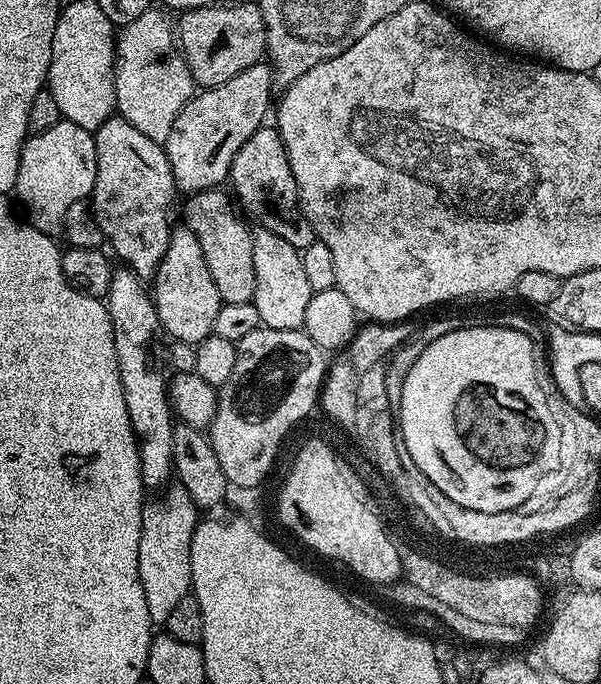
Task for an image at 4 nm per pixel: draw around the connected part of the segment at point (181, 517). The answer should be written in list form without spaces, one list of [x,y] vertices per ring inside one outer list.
[[[179,484],[171,485],[162,495],[162,500],[145,505],[142,538],[138,542],[139,580],[154,624],[163,624],[174,610],[175,604],[191,591],[190,546],[193,532],[200,521],[196,504],[184,487]]]

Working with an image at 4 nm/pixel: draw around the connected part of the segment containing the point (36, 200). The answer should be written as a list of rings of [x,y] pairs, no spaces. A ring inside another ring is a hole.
[[[61,118],[54,126],[50,126],[50,130],[31,133],[24,141],[14,196],[18,204],[20,199],[19,207],[28,211],[28,223],[33,224],[39,232],[56,234],[63,229],[70,206],[91,197],[95,177],[95,135],[76,126],[74,122]]]

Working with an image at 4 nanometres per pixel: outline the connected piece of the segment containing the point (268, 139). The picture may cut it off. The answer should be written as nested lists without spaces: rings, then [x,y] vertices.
[[[275,127],[259,128],[254,134],[250,134],[250,138],[246,138],[246,142],[242,142],[242,150],[234,154],[230,173],[231,184],[235,199],[253,221],[257,220],[255,223],[259,227],[278,234],[278,238],[286,238],[290,246],[301,250],[312,244],[312,224],[300,208],[300,195],[294,182],[294,174],[290,170],[290,158]]]

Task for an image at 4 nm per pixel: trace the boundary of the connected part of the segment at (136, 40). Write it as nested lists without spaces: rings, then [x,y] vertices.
[[[155,10],[123,25],[116,37],[114,60],[117,113],[152,141],[164,143],[174,118],[196,92],[196,83],[179,49],[175,29]]]

